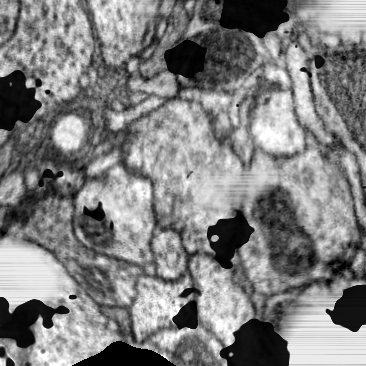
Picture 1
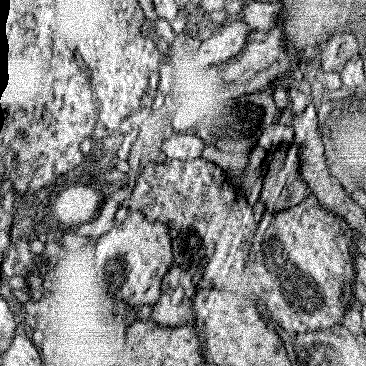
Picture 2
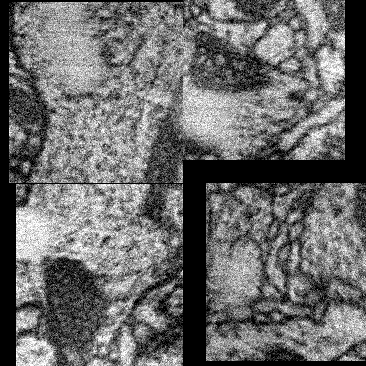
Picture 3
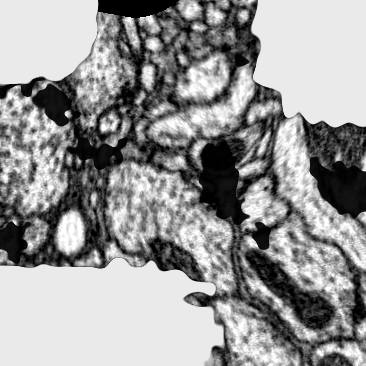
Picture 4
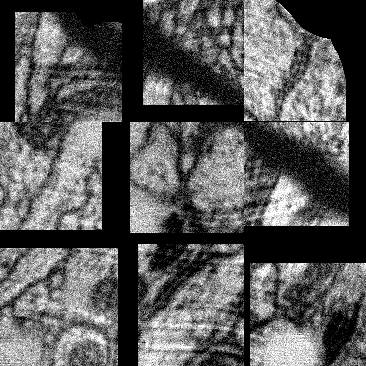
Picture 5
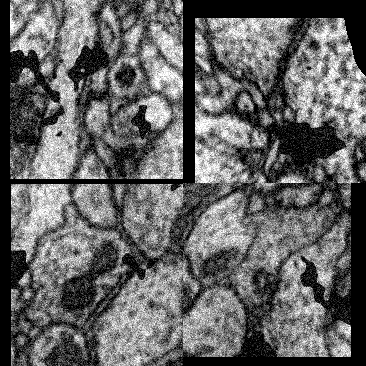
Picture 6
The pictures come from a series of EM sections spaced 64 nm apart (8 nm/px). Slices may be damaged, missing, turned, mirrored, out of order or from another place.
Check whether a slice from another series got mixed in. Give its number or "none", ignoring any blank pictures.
3

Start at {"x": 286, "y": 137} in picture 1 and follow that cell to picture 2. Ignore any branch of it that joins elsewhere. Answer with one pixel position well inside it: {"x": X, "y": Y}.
{"x": 282, "y": 188}

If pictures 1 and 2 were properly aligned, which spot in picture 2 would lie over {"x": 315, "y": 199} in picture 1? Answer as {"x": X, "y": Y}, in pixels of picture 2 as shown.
{"x": 308, "y": 233}

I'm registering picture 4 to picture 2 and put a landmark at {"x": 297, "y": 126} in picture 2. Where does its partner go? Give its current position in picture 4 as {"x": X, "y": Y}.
{"x": 281, "y": 147}

